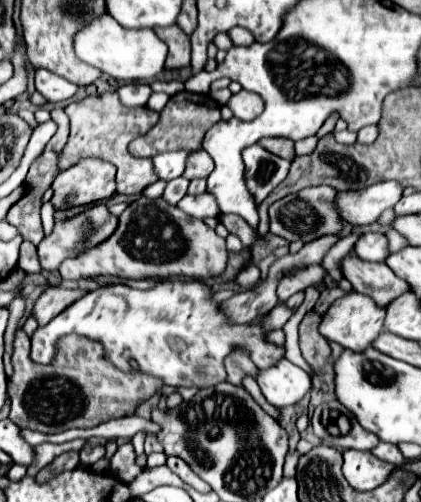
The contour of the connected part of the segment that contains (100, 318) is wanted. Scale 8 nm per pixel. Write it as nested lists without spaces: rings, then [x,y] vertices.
[[[164,279],[164,281],[160,281],[154,287],[144,289],[144,291],[134,289],[126,283],[106,285],[106,287],[88,291],[82,299],[72,303],[64,313],[54,317],[48,325],[38,327],[36,333],[32,335],[32,353],[30,353],[30,357],[32,357],[34,363],[54,361],[58,339],[76,333],[76,335],[82,335],[90,341],[100,343],[104,347],[106,361],[110,361],[116,369],[120,369],[124,373],[134,373],[132,367],[128,365],[128,359],[134,357],[138,361],[138,373],[152,375],[152,377],[156,377],[162,383],[172,385],[172,387],[180,385],[180,387],[198,387],[198,389],[226,381],[226,369],[222,367],[222,361],[226,359],[226,355],[230,355],[236,349],[248,351],[252,363],[258,369],[270,369],[280,359],[284,359],[286,349],[274,345],[272,341],[268,341],[266,331],[262,331],[258,325],[232,323],[230,317],[224,313],[220,301],[216,301],[212,297],[214,297],[212,287],[208,287],[200,279],[186,279],[186,281]]]

